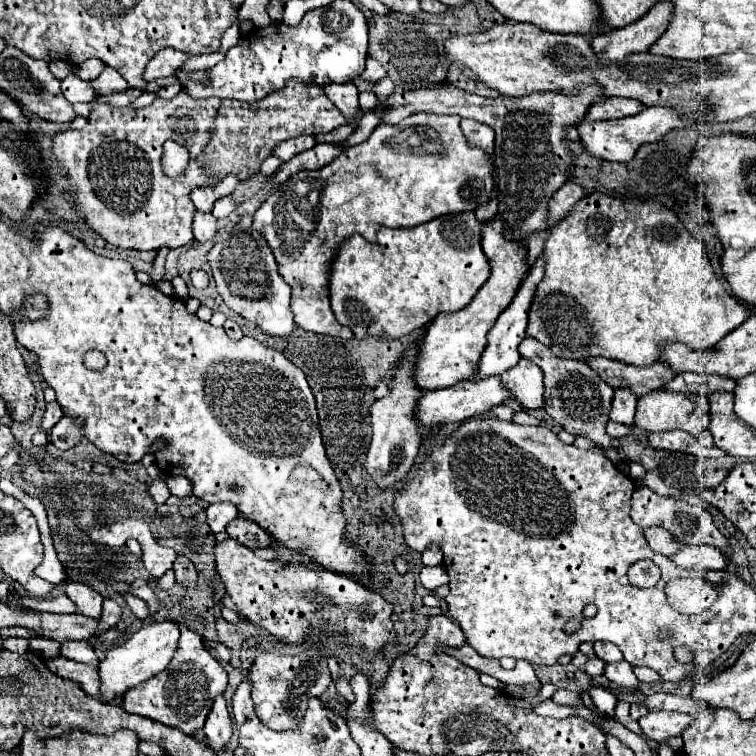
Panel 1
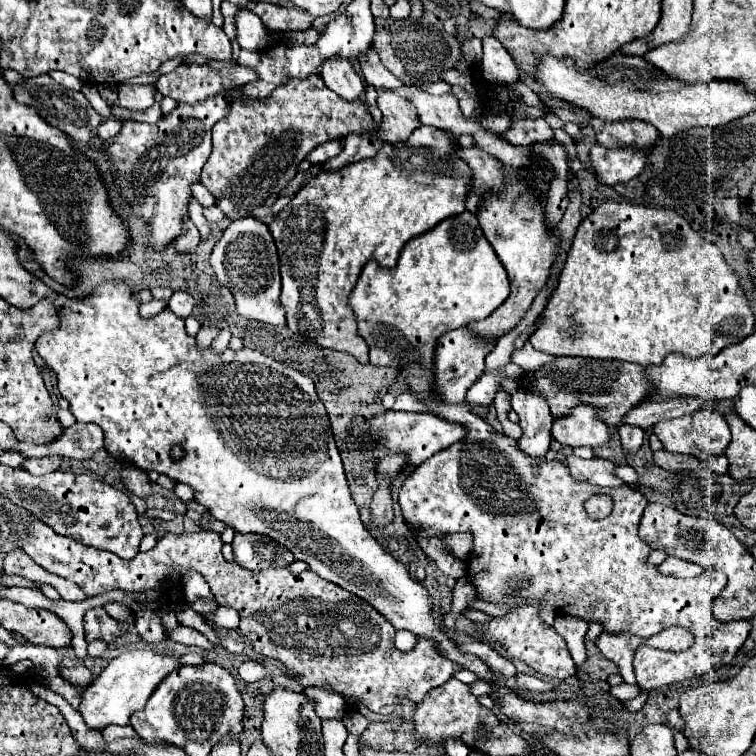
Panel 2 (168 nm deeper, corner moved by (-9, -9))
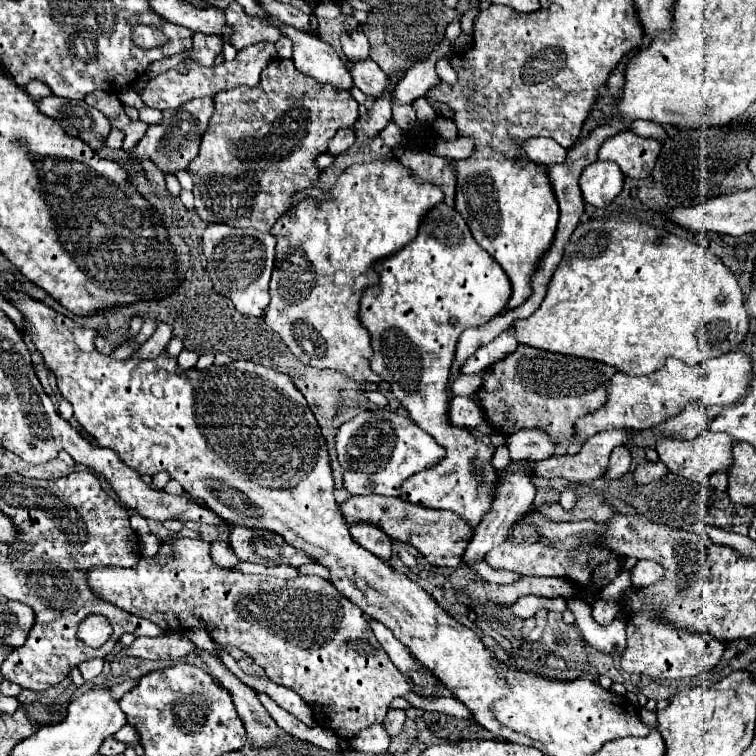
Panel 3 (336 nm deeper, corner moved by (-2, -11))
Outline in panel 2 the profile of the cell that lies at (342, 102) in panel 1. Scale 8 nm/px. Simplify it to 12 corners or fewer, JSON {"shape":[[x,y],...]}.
{"shape":[[343,59],[325,61],[321,79],[345,101],[365,93],[361,77]]}

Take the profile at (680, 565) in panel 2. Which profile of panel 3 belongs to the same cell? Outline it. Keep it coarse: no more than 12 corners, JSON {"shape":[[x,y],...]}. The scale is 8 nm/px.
{"shape":[[638,561],[630,569],[634,587],[648,587],[664,577],[656,561]]}

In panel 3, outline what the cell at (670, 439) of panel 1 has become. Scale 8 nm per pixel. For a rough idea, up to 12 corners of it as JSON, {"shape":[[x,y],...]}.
{"shape":[[642,461],[634,471],[636,485],[646,485],[668,473],[662,461]]}

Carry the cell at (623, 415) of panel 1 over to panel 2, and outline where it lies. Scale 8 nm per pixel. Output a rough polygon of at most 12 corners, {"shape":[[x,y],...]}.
{"shape":[[637,425],[617,427],[623,449],[635,453],[645,439]]}

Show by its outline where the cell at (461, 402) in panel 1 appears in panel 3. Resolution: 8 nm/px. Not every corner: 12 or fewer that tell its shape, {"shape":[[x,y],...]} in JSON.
{"shape":[[362,411],[336,433],[344,489],[398,497],[446,451],[410,417]]}

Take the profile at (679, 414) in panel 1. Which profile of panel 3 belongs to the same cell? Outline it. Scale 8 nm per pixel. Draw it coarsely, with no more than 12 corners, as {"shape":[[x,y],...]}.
{"shape":[[730,435],[658,439],[674,475],[708,483],[734,465]]}

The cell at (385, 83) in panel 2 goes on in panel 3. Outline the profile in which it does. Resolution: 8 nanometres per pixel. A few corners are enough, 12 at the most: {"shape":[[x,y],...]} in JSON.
{"shape":[[360,29],[340,35],[340,45],[350,61],[368,59],[370,43]]}

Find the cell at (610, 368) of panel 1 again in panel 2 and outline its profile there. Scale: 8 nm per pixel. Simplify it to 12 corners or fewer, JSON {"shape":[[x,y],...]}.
{"shape":[[557,357],[525,375],[553,417],[589,403],[619,427],[655,393],[643,367]]}

